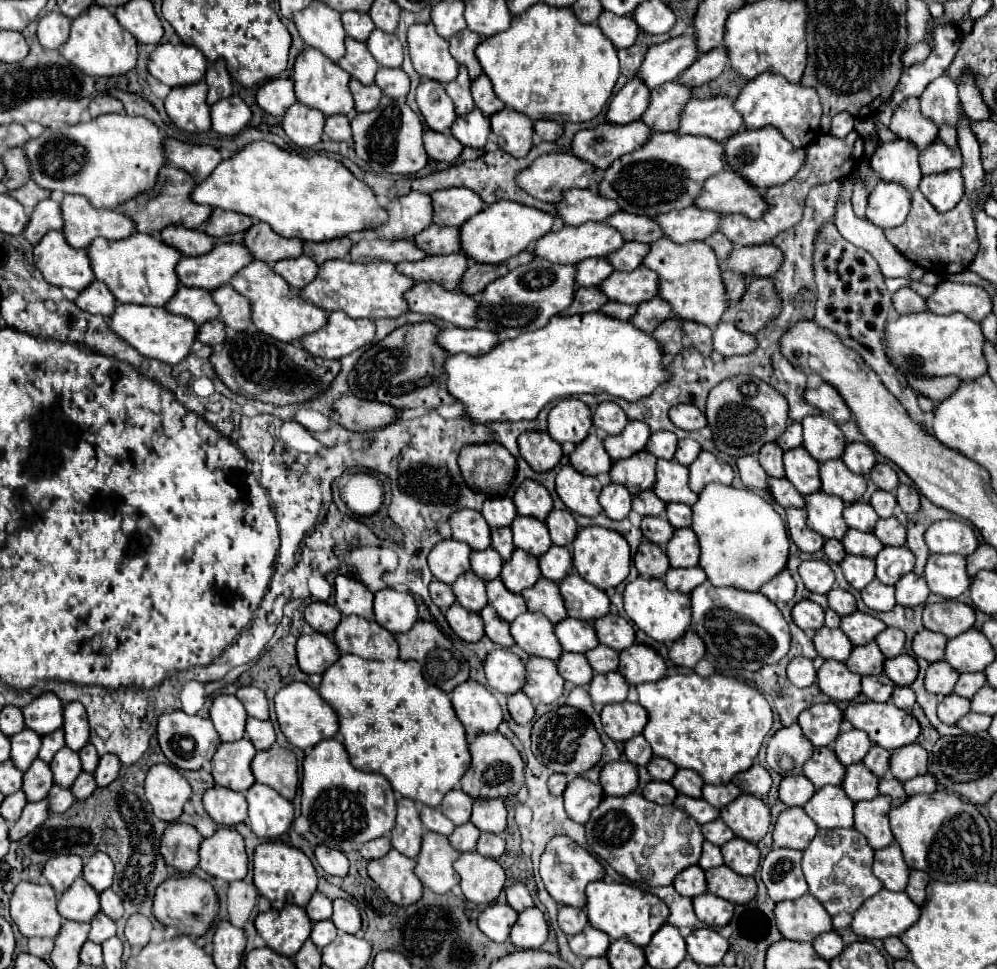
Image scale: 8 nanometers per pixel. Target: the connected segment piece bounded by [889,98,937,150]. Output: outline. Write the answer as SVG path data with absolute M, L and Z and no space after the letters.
M907 98L907 102L901 102L891 118L889 128L899 138L911 140L919 150L923 150L937 138L935 126L931 126L931 122L927 122L927 118L919 114L919 98Z

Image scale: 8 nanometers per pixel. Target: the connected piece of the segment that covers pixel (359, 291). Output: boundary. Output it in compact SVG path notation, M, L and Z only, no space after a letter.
M327 260L321 268L317 278L307 284L299 294L303 300L323 308L325 312L343 310L353 318L397 318L407 314L407 300L403 294L411 290L415 284L413 278L407 278L405 274L399 274L397 266L391 262L371 262L371 264L359 264L351 260Z

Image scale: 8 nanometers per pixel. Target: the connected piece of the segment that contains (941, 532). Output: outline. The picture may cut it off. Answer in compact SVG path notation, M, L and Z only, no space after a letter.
M939 520L927 528L925 542L931 554L961 554L969 556L977 548L975 532L969 524L957 520Z

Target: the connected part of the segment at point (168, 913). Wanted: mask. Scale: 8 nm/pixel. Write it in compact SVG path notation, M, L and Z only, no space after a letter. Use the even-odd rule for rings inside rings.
M183 876L183 878L169 878L155 890L153 898L153 916L163 924L177 928L181 936L191 936L193 940L199 936L205 936L211 928L213 920L219 914L219 898L213 890L213 886L197 876Z

